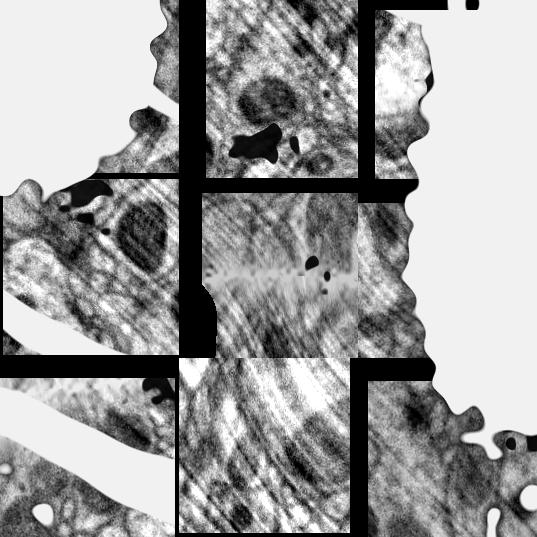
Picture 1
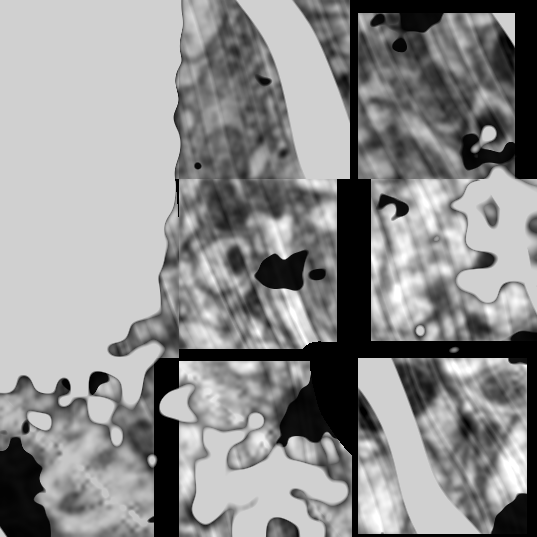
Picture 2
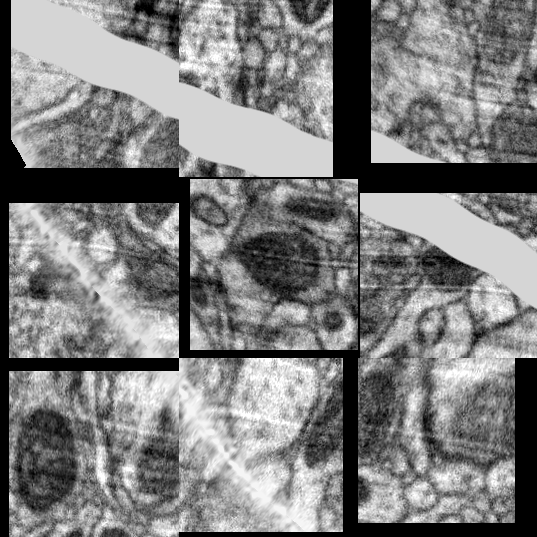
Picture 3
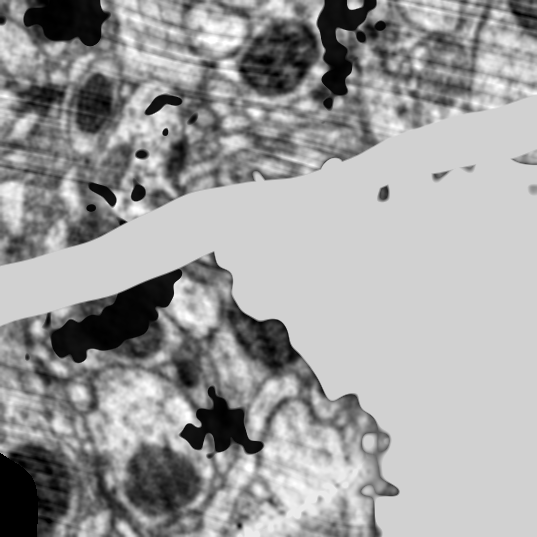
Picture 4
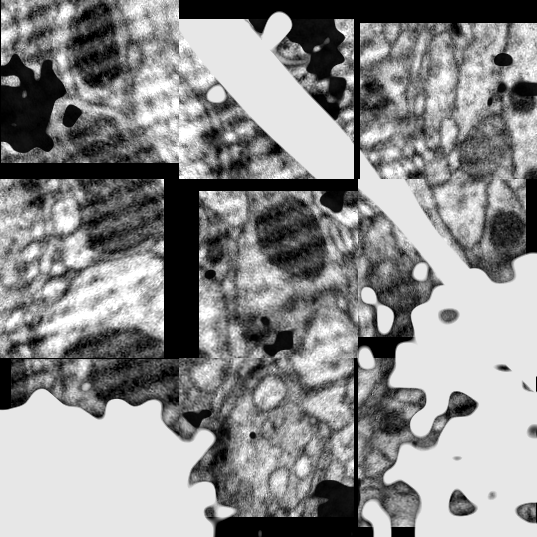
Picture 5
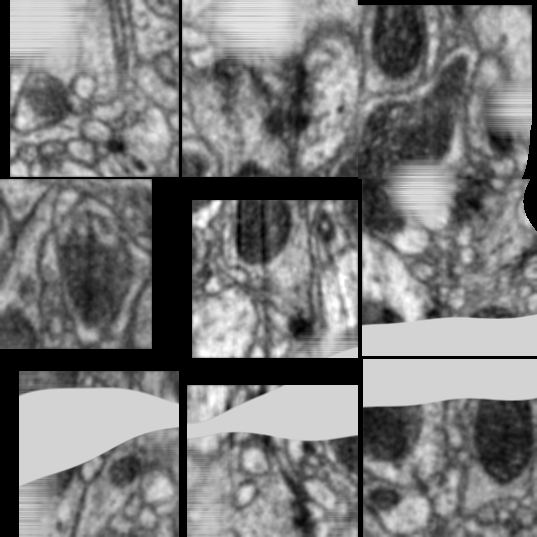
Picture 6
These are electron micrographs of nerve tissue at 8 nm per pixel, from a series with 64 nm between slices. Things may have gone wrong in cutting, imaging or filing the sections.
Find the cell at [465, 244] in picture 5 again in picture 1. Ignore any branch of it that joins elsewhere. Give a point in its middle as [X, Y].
[156, 526]

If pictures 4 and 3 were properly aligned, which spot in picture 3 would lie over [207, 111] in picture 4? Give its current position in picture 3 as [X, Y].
[259, 41]

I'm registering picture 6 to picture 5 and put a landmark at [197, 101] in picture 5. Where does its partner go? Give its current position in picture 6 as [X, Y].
[303, 36]

